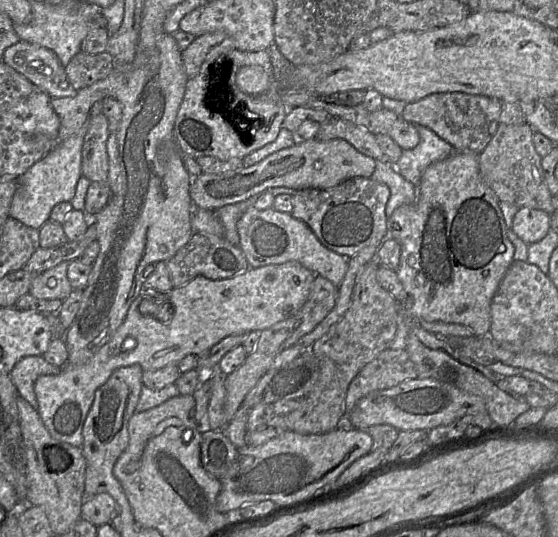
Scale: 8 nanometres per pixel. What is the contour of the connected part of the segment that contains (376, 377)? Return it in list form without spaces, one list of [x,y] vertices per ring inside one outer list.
[[[385,349],[366,364],[351,381],[345,398],[344,423],[341,425],[349,425],[349,414],[362,397],[415,378],[416,368],[406,349]]]

